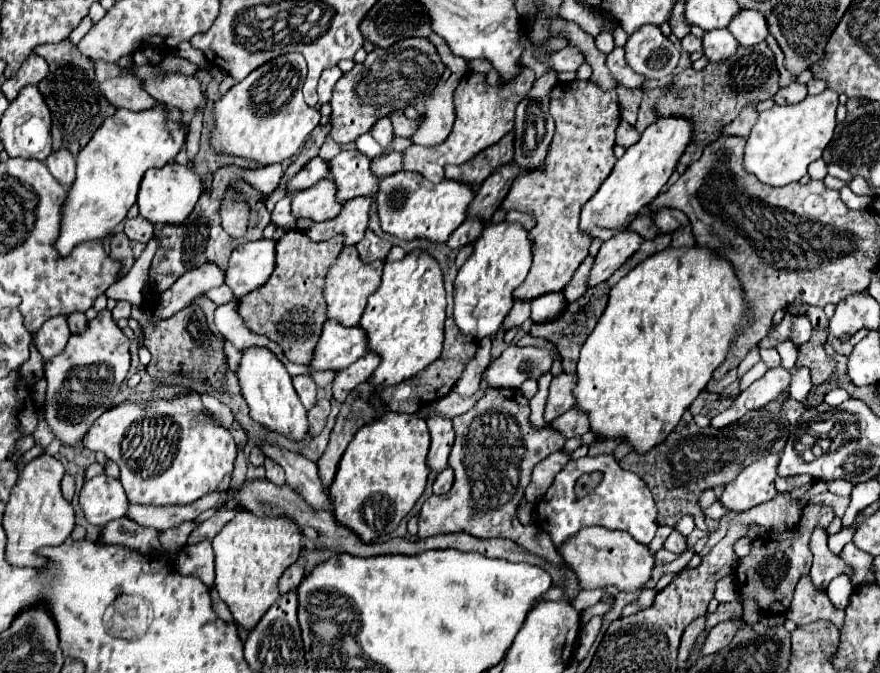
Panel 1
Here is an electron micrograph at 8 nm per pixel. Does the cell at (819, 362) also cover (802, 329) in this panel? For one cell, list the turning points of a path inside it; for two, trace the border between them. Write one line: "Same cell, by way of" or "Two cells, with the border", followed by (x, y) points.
Two cells, with the border (798, 347), (807, 344), (810, 341), (810, 338), (813, 334), (813, 329)

